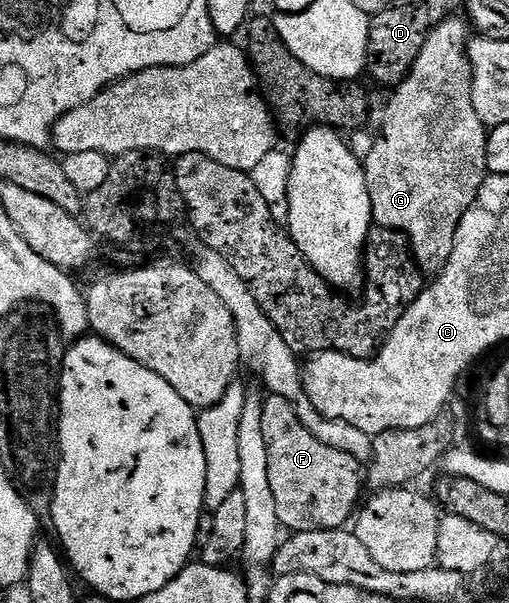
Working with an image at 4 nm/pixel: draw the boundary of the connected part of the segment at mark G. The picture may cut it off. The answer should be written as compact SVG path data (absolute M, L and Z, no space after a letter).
M449 16L446 21L434 28L434 32L430 32L426 44L422 45L421 52L414 60L409 74L391 91L392 99L389 100L388 107L384 110L384 127L380 130L380 139L369 148L368 155L363 155L362 158L366 184L370 192L373 223L377 226L388 226L392 230L400 230L404 233L408 238L408 243L412 245L412 257L415 258L417 266L428 276L438 275L446 268L446 264L450 260L450 252L454 252L454 236L458 236L458 224L462 224L462 216L470 208L470 204L474 204L484 179L490 174L487 168L487 140L490 130L482 120L478 120L478 112L474 108L472 65L468 59L469 41L469 23L460 16Z

